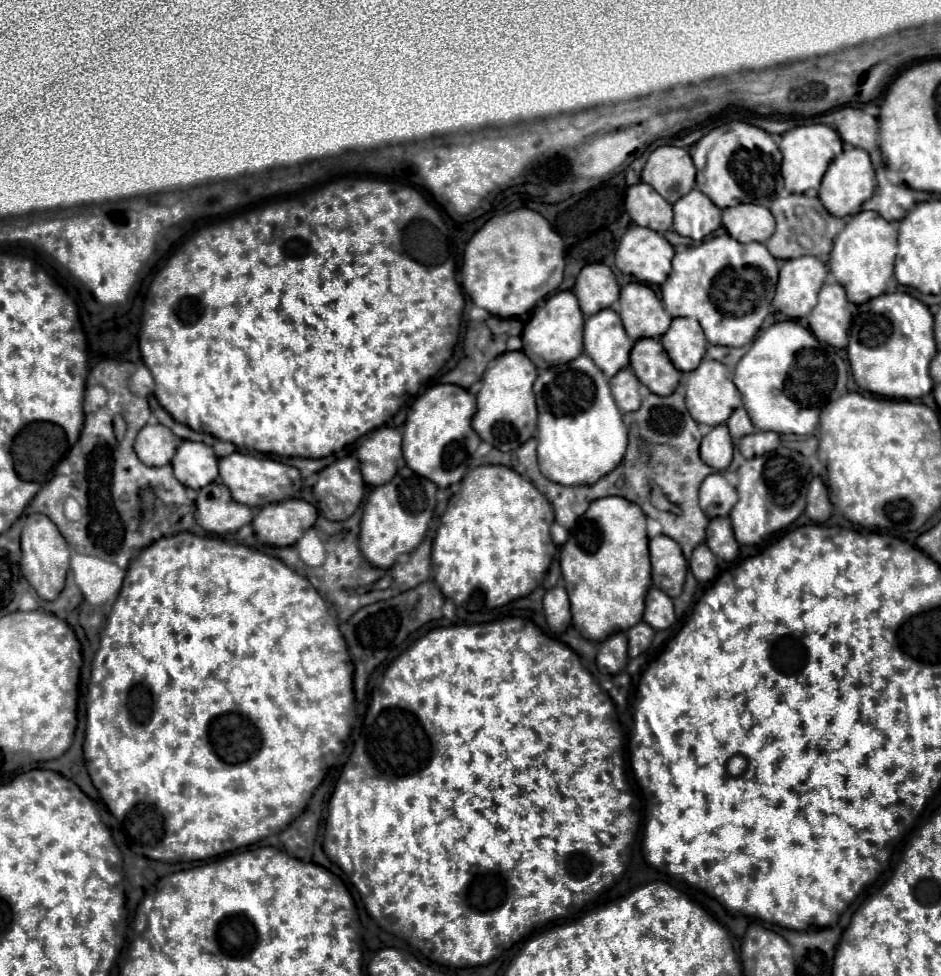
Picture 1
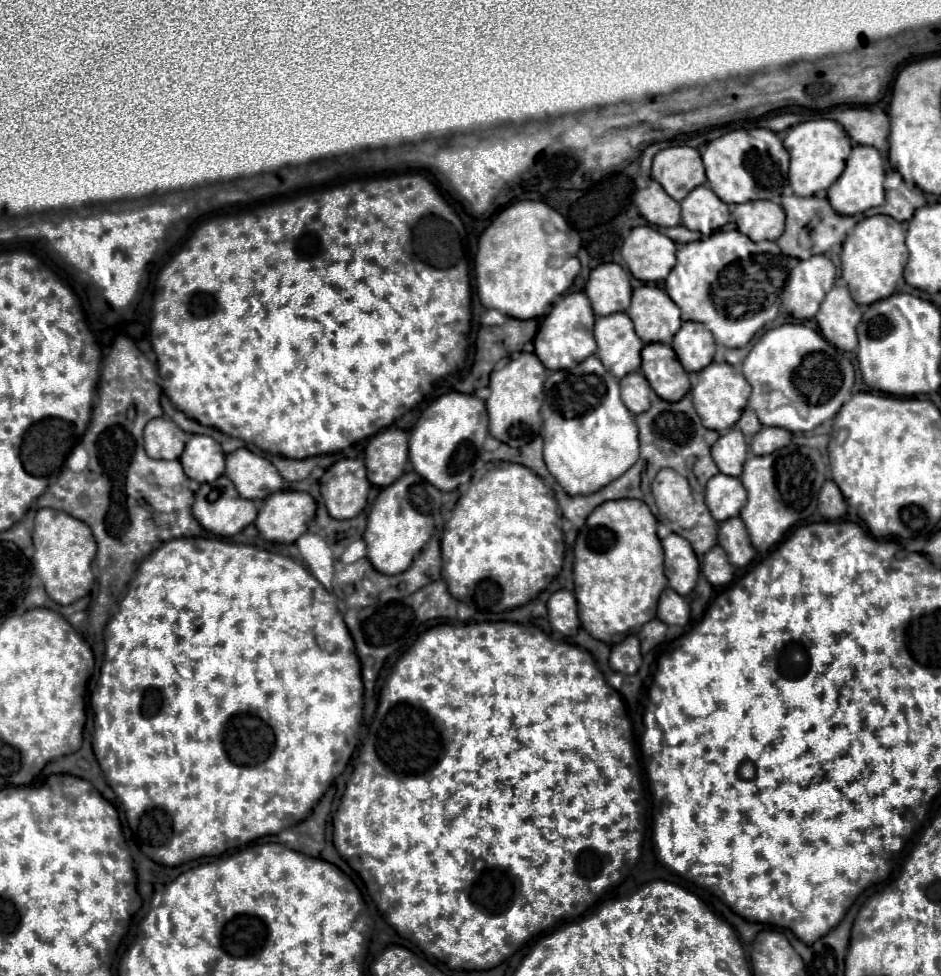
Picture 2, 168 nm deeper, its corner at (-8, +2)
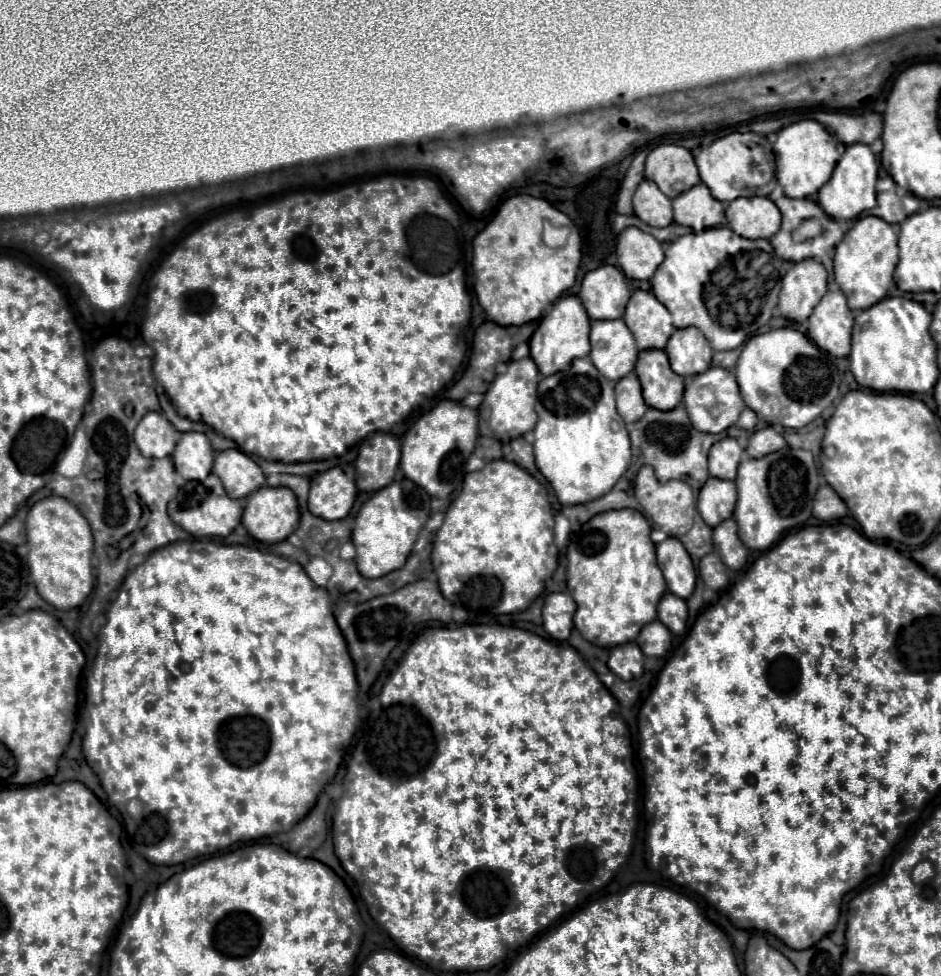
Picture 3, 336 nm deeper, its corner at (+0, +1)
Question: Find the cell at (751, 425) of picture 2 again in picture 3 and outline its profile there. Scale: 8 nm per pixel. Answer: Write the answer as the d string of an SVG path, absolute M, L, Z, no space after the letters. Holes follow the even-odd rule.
M747 407L747 409L743 409L743 413L741 413L741 417L739 417L739 421L737 421L737 427L741 427L741 429L749 429L749 431L753 431L753 429L757 427L757 423L759 423L759 417L755 415L755 411L751 411L751 409Z

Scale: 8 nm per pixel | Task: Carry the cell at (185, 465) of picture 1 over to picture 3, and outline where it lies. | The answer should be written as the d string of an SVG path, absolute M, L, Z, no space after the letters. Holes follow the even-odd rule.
M183 433L171 457L177 473L187 481L203 481L213 467L213 447L205 433Z

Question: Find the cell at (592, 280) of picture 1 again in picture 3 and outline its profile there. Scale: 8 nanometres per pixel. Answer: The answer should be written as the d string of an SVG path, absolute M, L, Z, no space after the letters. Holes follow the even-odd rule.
M613 265L589 271L579 291L579 299L591 319L621 319L629 297L625 275Z

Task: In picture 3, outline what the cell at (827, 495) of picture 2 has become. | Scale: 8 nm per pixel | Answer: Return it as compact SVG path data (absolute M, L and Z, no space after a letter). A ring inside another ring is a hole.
M823 485L823 487L819 487L819 491L815 495L813 515L823 523L837 521L847 515L847 505L829 485Z

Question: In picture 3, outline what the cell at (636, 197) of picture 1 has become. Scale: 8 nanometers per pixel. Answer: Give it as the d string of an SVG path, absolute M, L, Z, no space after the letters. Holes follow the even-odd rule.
M643 179L639 183L633 195L633 209L635 215L651 227L667 227L673 223L671 199L663 195L659 187L649 179Z

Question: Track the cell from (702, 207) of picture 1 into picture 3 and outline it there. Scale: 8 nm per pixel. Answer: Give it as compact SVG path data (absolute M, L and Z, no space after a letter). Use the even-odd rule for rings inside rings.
M699 183L673 199L673 217L679 225L703 231L725 221L725 205L717 201L703 183Z

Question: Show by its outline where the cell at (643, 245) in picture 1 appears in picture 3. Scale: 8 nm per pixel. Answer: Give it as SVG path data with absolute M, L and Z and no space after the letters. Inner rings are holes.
M627 227L617 241L617 259L629 279L651 279L663 261L663 245L653 235Z

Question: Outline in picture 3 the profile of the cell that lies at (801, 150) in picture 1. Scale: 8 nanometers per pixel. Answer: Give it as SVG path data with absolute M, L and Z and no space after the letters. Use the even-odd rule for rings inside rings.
M799 121L783 127L777 133L777 141L773 143L775 165L777 165L777 181L783 187L787 197L805 199L815 195L831 177L839 157L839 139L831 135L821 123L817 121Z

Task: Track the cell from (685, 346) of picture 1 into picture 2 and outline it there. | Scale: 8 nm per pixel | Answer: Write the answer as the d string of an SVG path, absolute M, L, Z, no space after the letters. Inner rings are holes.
M683 322L671 346L687 372L697 372L709 366L717 348L713 334L701 322Z

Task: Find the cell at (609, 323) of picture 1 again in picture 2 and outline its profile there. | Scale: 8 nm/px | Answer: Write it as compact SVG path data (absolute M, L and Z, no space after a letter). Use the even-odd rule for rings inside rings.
M625 312L597 318L595 340L599 360L615 378L623 378L639 370L643 342L639 342L639 336L631 326L631 318L627 318Z

